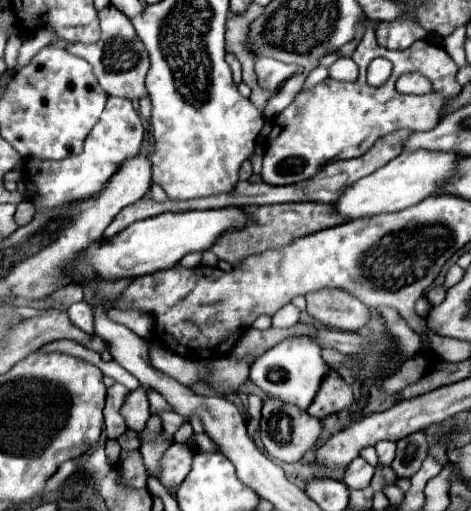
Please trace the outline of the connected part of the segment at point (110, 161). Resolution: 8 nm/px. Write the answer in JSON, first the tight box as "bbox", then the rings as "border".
{"bbox":[23,97,145,213],"border":[[[109,97],[105,111],[101,113],[101,119],[97,121],[97,125],[91,129],[91,133],[85,139],[83,153],[61,159],[61,161],[47,161],[47,159],[37,159],[37,157],[25,161],[23,165],[25,179],[31,181],[37,191],[37,197],[33,201],[37,213],[45,213],[59,205],[89,199],[101,193],[107,181],[123,165],[123,161],[139,153],[143,135],[145,135],[145,127],[139,113],[133,109],[133,103],[123,97]]]}

